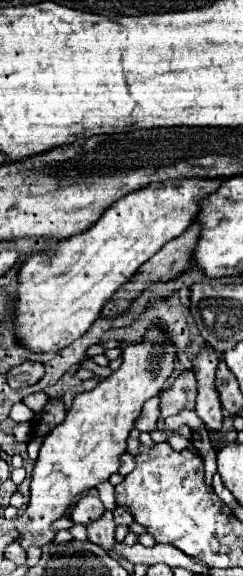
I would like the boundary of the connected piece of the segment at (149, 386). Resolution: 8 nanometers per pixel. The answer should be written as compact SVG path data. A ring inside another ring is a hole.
M154 322L144 338L136 344L124 346L122 364L116 372L104 378L90 392L82 392L72 400L64 422L60 422L42 442L36 468L32 472L30 502L24 514L16 518L18 542L22 548L44 546L54 538L52 522L58 520L74 502L74 496L94 488L118 472L118 456L126 452L126 438L134 428L142 404L158 396L174 370L176 344L170 342L168 330L162 322Z

